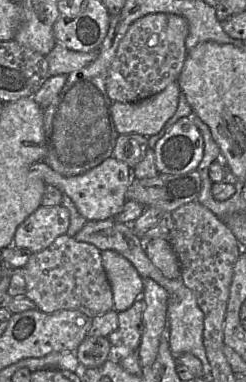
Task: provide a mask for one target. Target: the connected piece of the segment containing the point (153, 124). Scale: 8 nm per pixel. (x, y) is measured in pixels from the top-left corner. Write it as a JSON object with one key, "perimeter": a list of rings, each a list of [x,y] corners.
{"perimeter":[[[177,81],[161,92],[135,103],[112,103],[112,116],[119,135],[158,134],[176,112],[181,94]]]}

